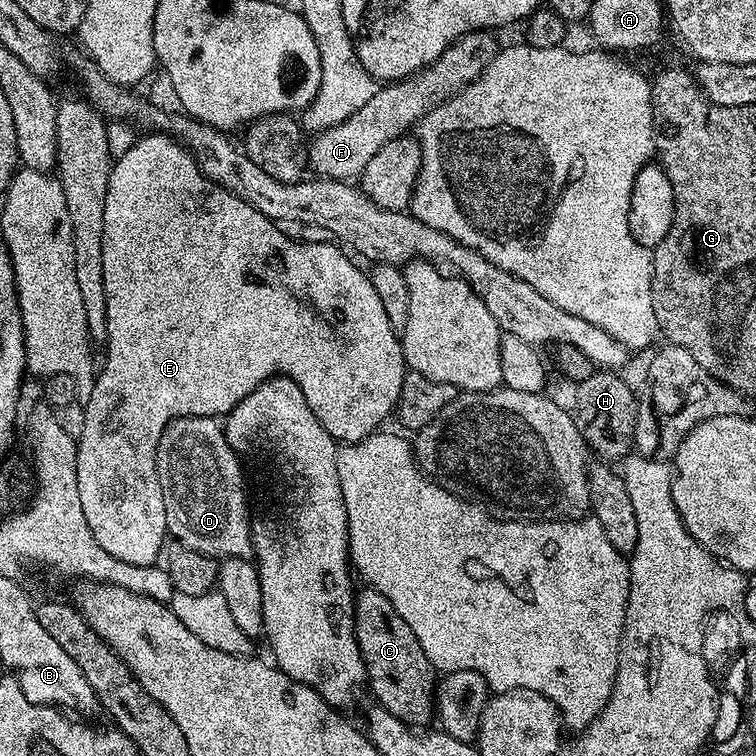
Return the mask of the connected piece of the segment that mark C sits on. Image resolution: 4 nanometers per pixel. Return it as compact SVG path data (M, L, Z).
M371 586L355 595L355 632L363 654L365 675L379 707L405 724L422 726L434 712L438 674L418 643L414 630L393 610L393 604Z

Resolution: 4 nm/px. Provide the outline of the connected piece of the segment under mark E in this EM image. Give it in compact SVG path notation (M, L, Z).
M167 134L141 135L130 146L130 150L115 157L106 186L102 222L102 278L106 290L104 340L108 349L104 352L104 365L101 368L99 365L92 381L90 398L83 405L84 425L78 431L76 445L78 498L82 501L82 514L86 514L86 524L94 534L94 542L98 542L98 546L102 546L102 550L106 550L110 558L118 558L118 562L130 562L130 566L151 568L159 561L156 560L159 556L161 559L168 536L166 502L162 498L162 486L158 478L156 451L170 421L183 416L224 418L244 398L257 391L264 381L279 374L292 379L301 388L314 417L326 428L333 441L340 440L341 445L353 444L377 431L383 425L380 423L387 416L393 415L406 371L404 345L386 316L382 301L371 284L369 273L364 268L360 269L343 247L332 242L309 243L300 238L291 240L277 221L266 218L266 214L254 210L254 206L242 202L242 198L206 178L206 174L202 174L202 170L196 165L192 153L179 140L174 140Z

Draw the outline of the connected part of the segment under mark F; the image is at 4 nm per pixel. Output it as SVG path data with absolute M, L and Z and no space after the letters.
M491 31L468 32L450 45L441 56L402 80L388 82L350 118L323 129L308 144L308 163L313 173L326 180L355 181L366 170L366 162L394 138L405 135L431 108L443 105L484 73L498 51Z

